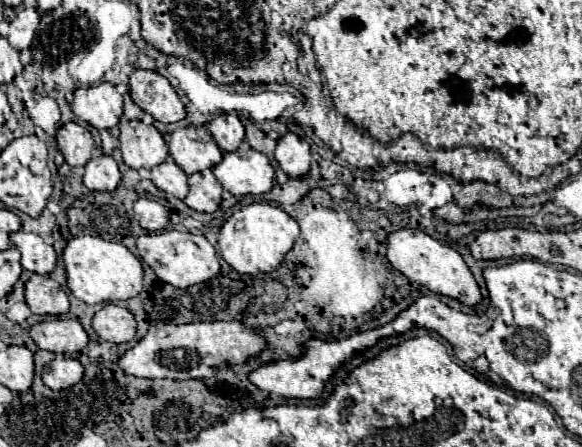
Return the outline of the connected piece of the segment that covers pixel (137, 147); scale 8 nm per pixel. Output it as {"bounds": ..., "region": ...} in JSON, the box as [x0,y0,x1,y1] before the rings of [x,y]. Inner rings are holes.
{"bounds":[119,120,169,170],"region":[[[129,120],[119,126],[123,162],[133,170],[153,168],[167,160],[169,148],[155,126],[147,126],[139,120]]]}

